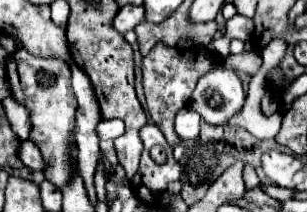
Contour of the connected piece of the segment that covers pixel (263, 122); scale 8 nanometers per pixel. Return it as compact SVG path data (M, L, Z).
M260 69L248 87L248 97L246 97L246 105L244 109L234 117L234 121L230 123L232 127L244 127L246 131L250 131L254 137L258 139L274 139L280 131L280 117L266 117L260 109L260 101L266 93L266 73L264 69Z

